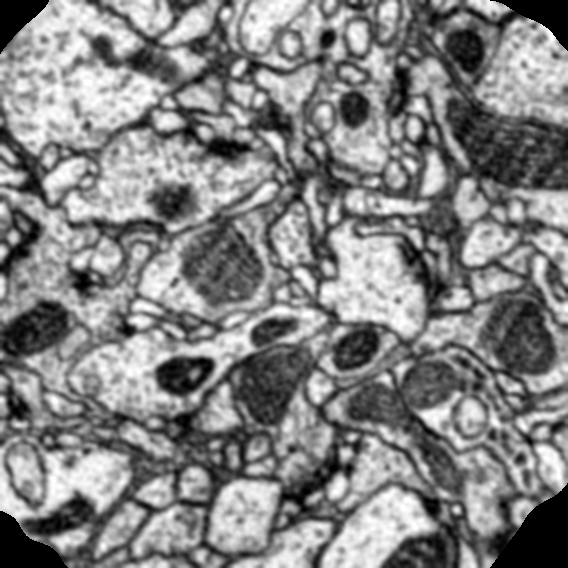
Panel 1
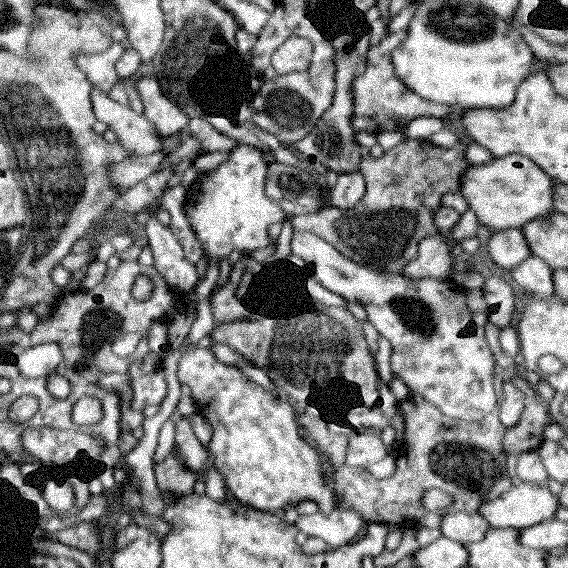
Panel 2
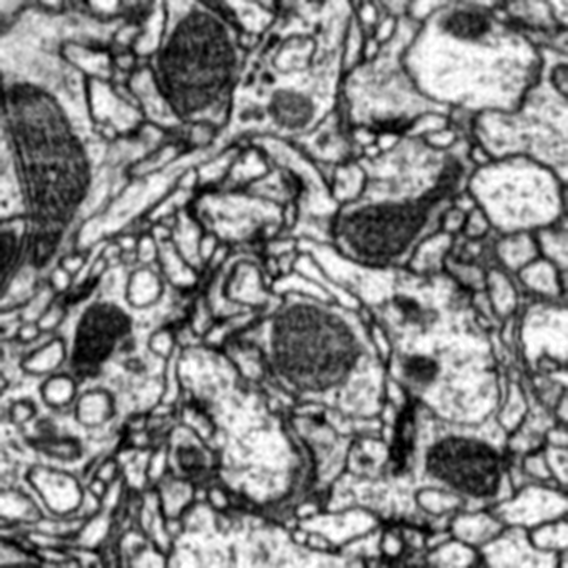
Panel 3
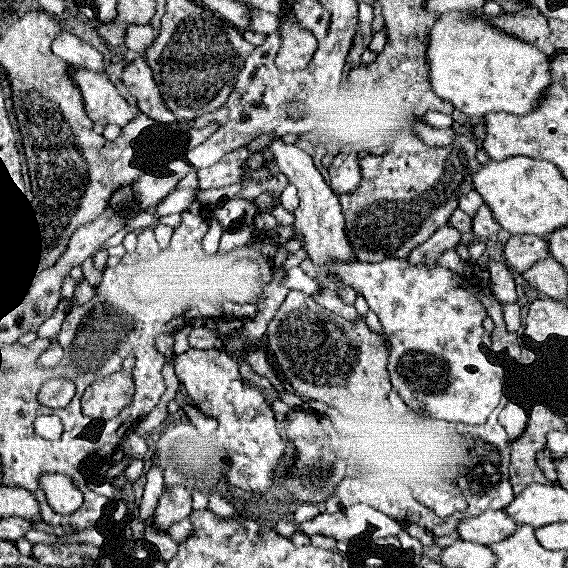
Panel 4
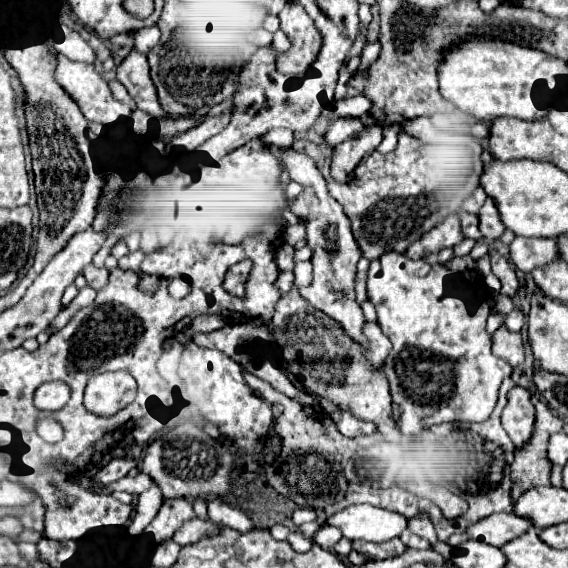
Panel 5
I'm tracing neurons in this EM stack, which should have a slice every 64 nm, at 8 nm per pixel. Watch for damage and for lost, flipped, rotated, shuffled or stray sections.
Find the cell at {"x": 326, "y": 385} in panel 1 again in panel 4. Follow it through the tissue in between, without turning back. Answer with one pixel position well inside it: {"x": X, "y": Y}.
{"x": 345, "y": 176}

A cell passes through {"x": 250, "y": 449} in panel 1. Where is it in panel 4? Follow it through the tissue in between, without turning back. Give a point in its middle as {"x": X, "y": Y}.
{"x": 463, "y": 223}

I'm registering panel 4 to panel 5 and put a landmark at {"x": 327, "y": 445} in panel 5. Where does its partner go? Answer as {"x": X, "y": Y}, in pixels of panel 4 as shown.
{"x": 327, "y": 445}

